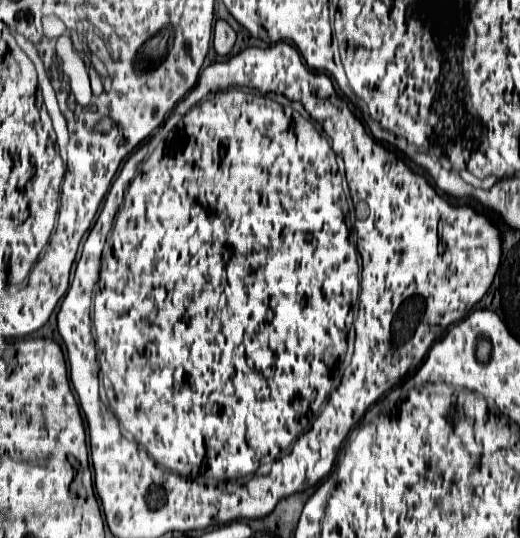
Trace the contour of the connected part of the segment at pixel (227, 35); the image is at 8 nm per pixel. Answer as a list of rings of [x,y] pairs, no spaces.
[[[218,19],[216,25],[214,25],[214,49],[216,49],[216,53],[218,55],[228,55],[232,51],[234,43],[236,43],[234,29],[226,21]]]

